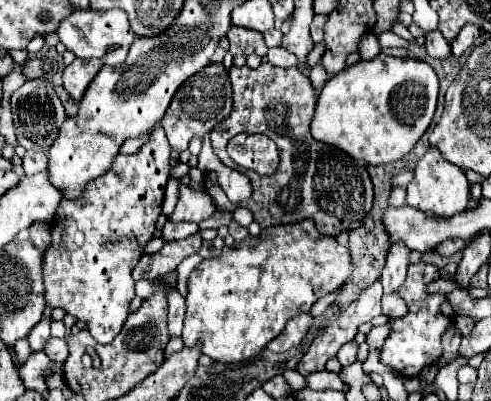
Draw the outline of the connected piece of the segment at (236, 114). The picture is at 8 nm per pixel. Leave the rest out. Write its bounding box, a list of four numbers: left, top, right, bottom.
[204,63,374,237]

